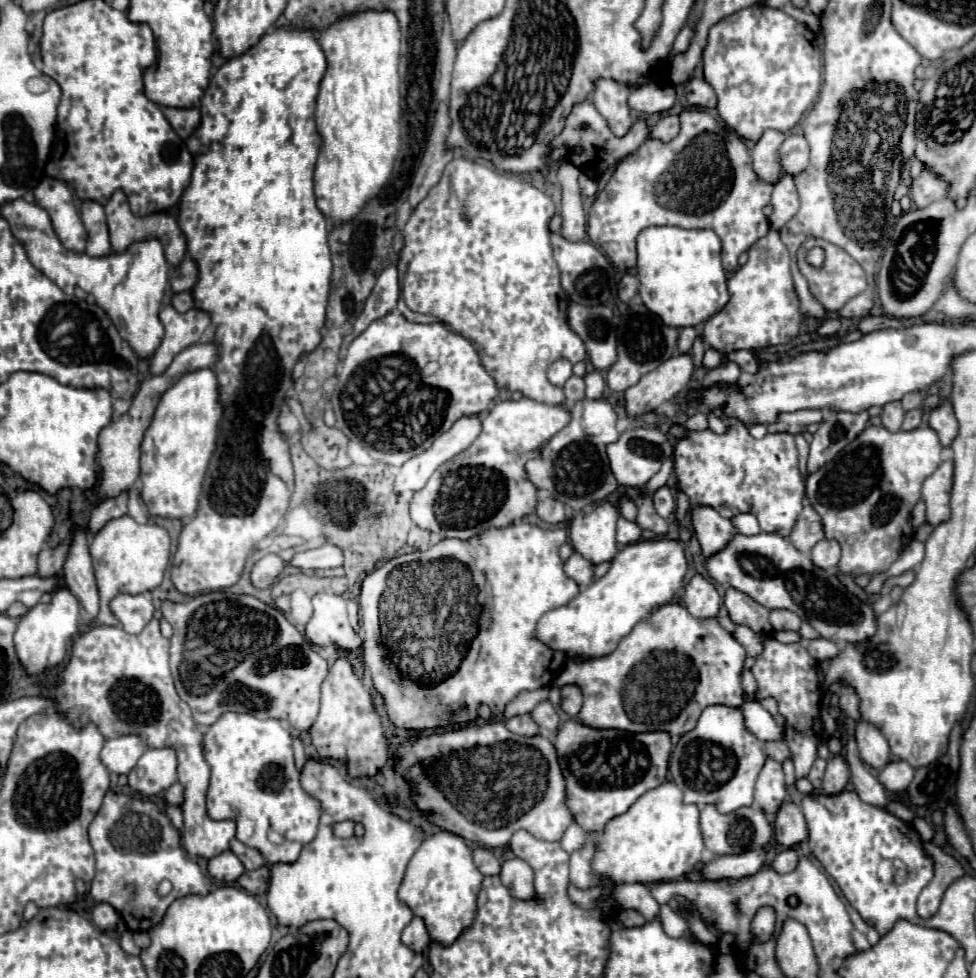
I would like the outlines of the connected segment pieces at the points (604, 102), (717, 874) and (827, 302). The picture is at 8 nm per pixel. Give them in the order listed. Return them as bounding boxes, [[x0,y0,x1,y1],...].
[[591,78,637,136],[703,848,767,880],[797,238,867,312]]

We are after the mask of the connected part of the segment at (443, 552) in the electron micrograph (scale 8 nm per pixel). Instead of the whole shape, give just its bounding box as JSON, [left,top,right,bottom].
[359,522,579,732]

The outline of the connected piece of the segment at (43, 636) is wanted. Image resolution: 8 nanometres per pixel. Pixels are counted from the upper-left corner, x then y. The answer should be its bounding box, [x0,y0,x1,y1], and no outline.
[15,588,79,676]

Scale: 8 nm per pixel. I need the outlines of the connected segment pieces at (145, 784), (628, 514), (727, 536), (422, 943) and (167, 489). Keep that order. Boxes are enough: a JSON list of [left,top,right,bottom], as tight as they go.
[[129,748,177,796],[619,498,637,522],[693,506,737,558],[401,916,431,952],[141,368,223,518]]

